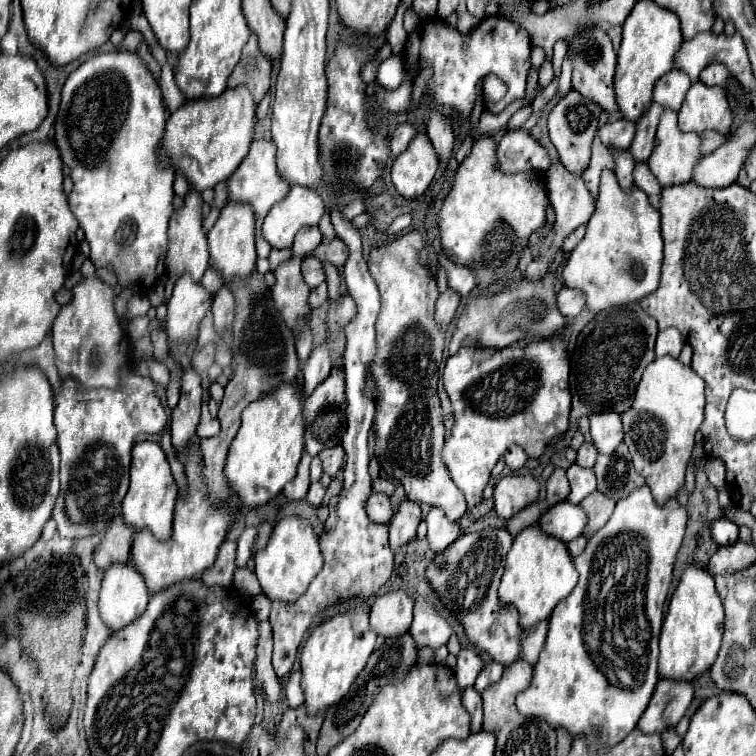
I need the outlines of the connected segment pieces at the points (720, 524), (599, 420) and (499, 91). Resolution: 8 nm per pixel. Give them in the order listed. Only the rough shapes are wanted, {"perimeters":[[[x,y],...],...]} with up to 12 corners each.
{"perimeters":[[[727,518],[711,524],[717,544],[733,544],[739,538],[739,526]],[[591,416],[591,438],[599,454],[623,442],[621,416]],[[493,76],[485,78],[485,100],[499,100],[505,84]]]}

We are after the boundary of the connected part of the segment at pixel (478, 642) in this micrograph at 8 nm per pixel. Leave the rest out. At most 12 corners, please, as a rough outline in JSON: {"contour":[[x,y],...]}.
{"contour":[[459,536],[425,570],[467,638],[519,660],[517,610],[497,588],[513,536]]}

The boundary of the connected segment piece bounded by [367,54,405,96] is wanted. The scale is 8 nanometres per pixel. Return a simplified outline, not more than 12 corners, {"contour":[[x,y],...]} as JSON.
{"contour":[[391,56],[379,66],[375,84],[367,94],[375,94],[375,86],[389,90],[399,88],[405,80],[401,56]]}

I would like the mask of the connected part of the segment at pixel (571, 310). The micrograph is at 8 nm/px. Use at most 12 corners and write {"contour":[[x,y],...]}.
{"contour":[[563,286],[557,306],[565,318],[575,318],[585,308],[581,290]]}

